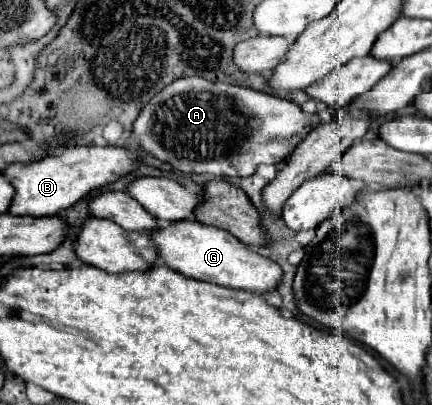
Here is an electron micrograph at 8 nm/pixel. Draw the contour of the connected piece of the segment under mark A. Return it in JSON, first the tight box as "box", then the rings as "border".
{"box":[133,78,319,176],"border":[[[179,78],[175,84],[163,88],[151,102],[141,110],[139,118],[133,126],[133,136],[139,140],[143,152],[175,166],[181,172],[195,172],[195,174],[211,174],[211,176],[253,176],[259,164],[273,164],[277,166],[287,156],[291,156],[291,148],[299,144],[307,134],[319,124],[319,114],[307,114],[291,100],[271,96],[253,88],[225,84],[225,82],[211,82],[203,78]]]}

